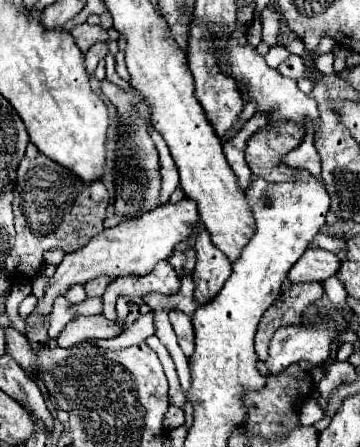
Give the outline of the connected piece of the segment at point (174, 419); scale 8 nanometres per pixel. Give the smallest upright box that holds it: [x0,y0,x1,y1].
[162,406,184,430]

